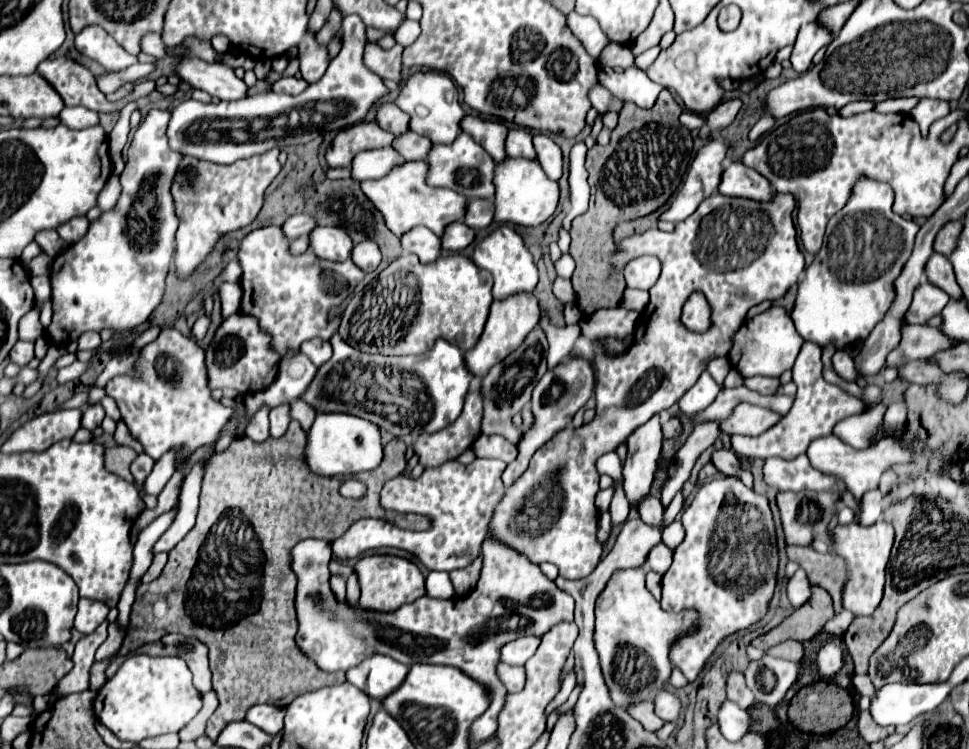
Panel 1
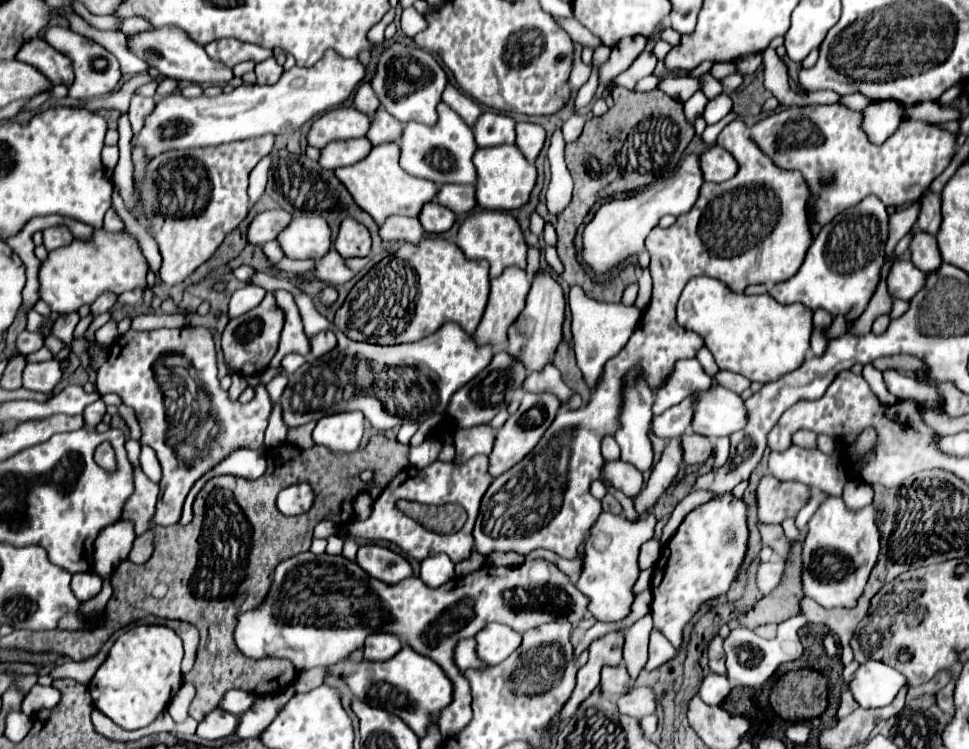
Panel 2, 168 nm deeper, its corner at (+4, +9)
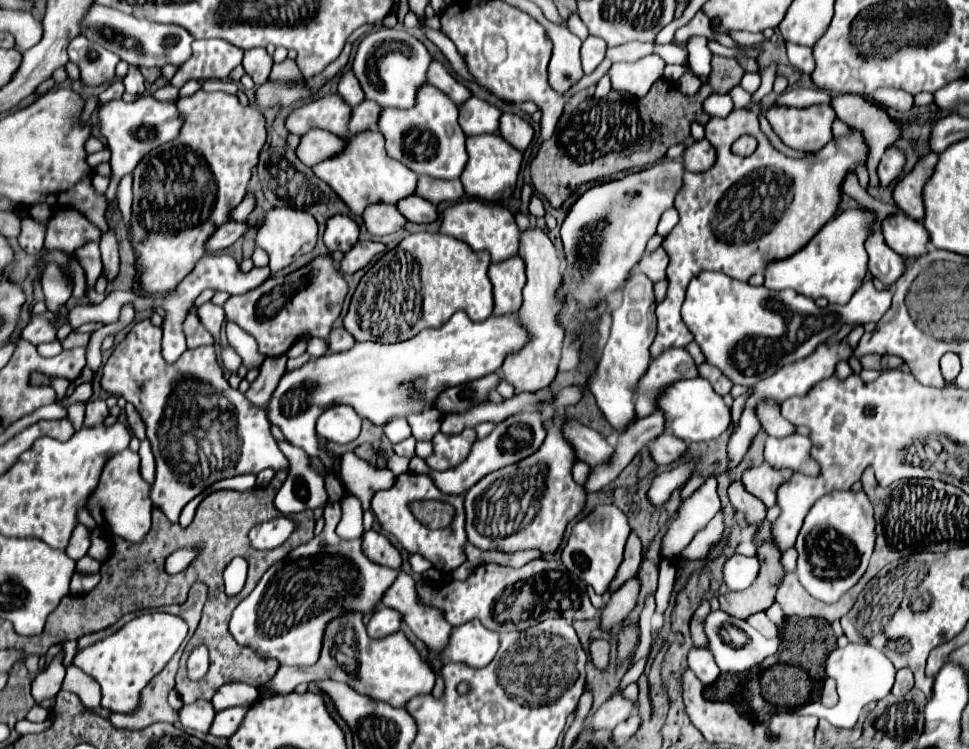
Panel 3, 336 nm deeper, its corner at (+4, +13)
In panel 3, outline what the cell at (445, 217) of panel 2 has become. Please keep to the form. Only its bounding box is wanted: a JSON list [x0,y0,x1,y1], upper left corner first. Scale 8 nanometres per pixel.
[396,193,436,223]

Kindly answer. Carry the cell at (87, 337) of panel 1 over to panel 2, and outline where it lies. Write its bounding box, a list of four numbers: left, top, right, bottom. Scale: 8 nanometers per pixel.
[90,295,116,317]

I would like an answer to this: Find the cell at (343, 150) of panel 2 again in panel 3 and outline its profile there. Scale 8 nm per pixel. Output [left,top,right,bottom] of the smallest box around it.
[296,129,344,167]

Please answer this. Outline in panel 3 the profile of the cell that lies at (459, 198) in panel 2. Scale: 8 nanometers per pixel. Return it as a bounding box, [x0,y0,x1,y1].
[416,175,464,205]

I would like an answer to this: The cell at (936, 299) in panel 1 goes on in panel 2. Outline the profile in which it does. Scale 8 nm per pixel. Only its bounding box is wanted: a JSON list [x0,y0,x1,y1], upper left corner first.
[888,259,926,301]

